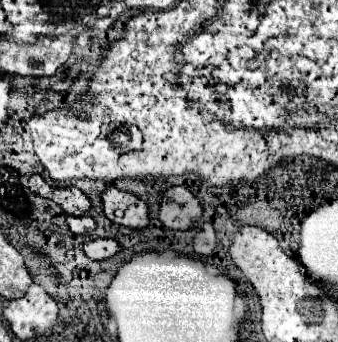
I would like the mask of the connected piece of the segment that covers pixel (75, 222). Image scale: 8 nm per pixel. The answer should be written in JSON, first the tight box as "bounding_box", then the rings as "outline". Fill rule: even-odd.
{"bounding_box":[65,215,95,235],"outline":[[[81,215],[81,217],[65,217],[65,223],[69,227],[71,233],[75,235],[85,235],[89,233],[91,229],[95,229],[95,221],[89,217],[89,215]]]}

